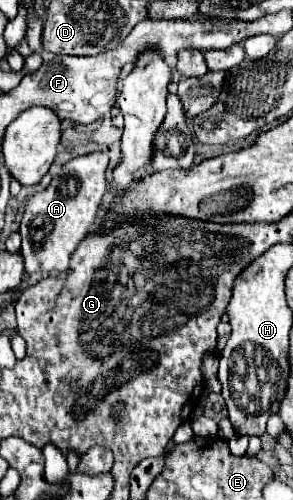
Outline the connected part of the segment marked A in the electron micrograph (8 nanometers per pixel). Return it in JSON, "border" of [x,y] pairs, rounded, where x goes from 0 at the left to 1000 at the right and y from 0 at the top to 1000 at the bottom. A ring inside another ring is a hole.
{"border":[[[355,304],[266,312],[205,336],[205,344],[177,356],[171,372],[150,384],[130,384],[96,400],[68,444],[75,516],[89,552],[130,540],[212,544],[232,536],[246,504],[328,444],[334,416],[369,380],[355,356],[362,332],[369,332],[369,308]]]}

